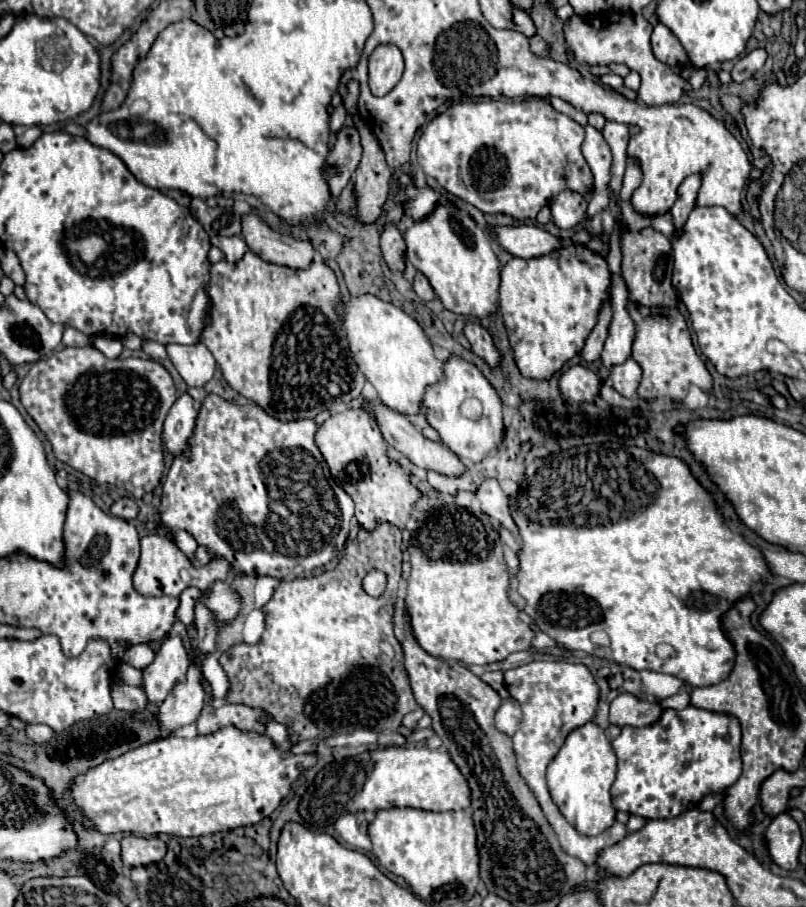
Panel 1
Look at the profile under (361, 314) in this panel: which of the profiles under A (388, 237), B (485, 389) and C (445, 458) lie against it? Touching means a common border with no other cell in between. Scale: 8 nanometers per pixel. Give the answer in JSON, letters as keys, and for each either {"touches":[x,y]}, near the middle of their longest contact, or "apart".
{"A":"apart","B":{"touches":[429,385]},"C":{"touches":[388,406]}}

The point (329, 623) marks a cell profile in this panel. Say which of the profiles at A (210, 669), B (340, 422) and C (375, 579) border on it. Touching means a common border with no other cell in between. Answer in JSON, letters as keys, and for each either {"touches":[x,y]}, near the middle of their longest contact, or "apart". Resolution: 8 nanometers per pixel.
{"A":{"touches":[226,675]},"B":{"touches":[381,523]},"C":{"touches":[385,585]}}

